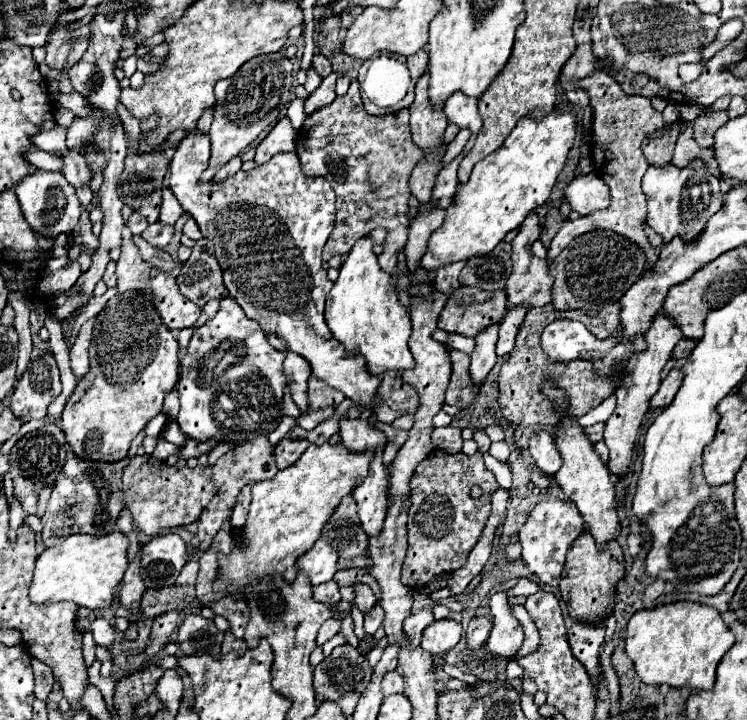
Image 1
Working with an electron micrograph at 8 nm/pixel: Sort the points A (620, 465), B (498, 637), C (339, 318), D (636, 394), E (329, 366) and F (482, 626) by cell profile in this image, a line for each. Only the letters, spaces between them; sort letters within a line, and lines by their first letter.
A D
B
C
E
F

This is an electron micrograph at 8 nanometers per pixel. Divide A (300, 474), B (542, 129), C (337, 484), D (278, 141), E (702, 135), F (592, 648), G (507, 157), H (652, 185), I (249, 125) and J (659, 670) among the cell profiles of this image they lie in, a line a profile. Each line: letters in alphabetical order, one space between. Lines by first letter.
A C
B G
D
E
F
H
I
J

